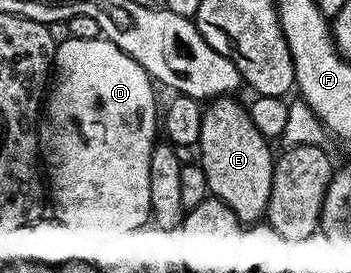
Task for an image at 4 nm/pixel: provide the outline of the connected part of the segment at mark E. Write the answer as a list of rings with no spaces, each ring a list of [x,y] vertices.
[[[232,96],[211,99],[204,106],[198,165],[206,172],[211,197],[220,198],[245,224],[256,224],[268,213],[274,153],[269,139],[258,132],[249,107]]]

